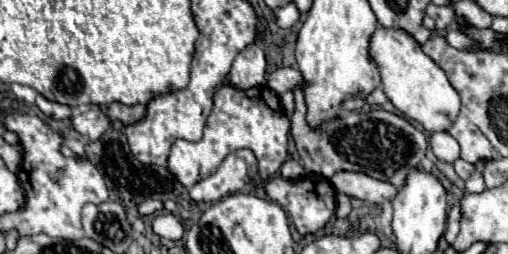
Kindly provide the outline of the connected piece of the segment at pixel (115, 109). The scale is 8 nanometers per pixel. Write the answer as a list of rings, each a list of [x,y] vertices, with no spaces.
[[[113,102],[107,110],[109,118],[111,120],[119,120],[123,126],[131,126],[131,124],[137,124],[145,118],[145,106],[137,104],[137,106],[125,106],[125,104],[117,104]]]

